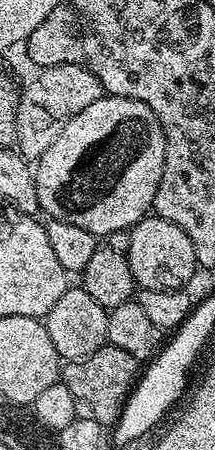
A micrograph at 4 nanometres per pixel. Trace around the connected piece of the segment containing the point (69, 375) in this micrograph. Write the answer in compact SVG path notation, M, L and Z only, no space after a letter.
M106 343L95 354L82 360L70 360L63 368L63 383L67 390L77 399L78 405L85 408L95 422L106 426L116 425L123 414L129 396L137 387L139 379L139 362L127 354L127 350L119 350L119 346Z

